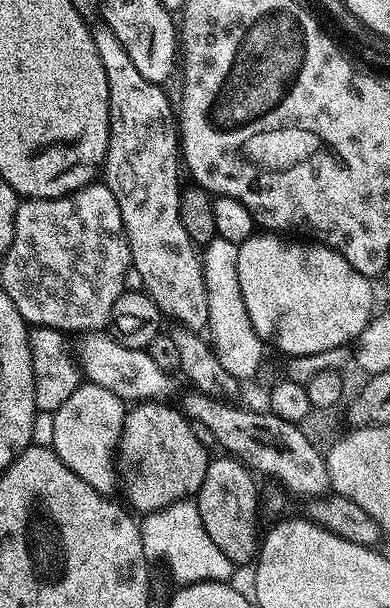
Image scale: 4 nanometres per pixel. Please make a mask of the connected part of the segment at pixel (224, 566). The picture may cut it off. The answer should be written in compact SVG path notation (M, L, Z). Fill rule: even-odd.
M183 500L165 506L163 510L154 510L141 519L142 543L144 556L148 560L163 558L170 569L172 577L182 586L190 586L193 582L225 582L236 573L233 562L212 544L212 536L204 532L204 520L200 520L197 501Z

